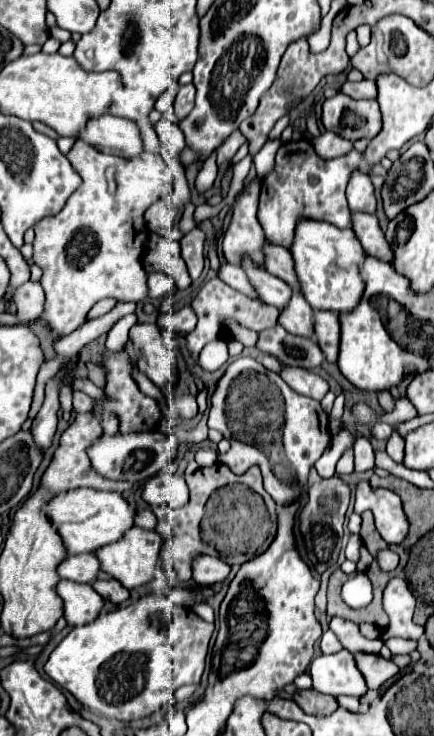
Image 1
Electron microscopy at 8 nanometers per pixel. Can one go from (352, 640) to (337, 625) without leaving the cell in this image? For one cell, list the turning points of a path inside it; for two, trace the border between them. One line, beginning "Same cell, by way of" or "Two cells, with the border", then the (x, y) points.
Same cell, by way of (345, 632)

